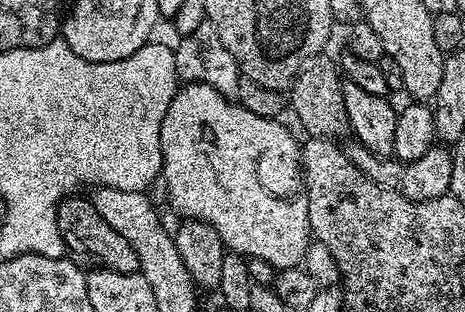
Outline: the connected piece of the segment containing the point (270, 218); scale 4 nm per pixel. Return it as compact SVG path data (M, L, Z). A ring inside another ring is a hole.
M199 83L185 84L174 95L160 136L164 160L162 185L164 181L168 188L168 201L181 213L181 218L210 223L231 252L245 258L264 259L276 271L297 268L304 260L312 231L308 199L302 192L301 178L296 174L298 140L283 125L283 120L254 115L254 111L246 111L243 105L231 105L228 101L231 100L214 87ZM268 173L288 174L281 185L275 185L268 181Z

